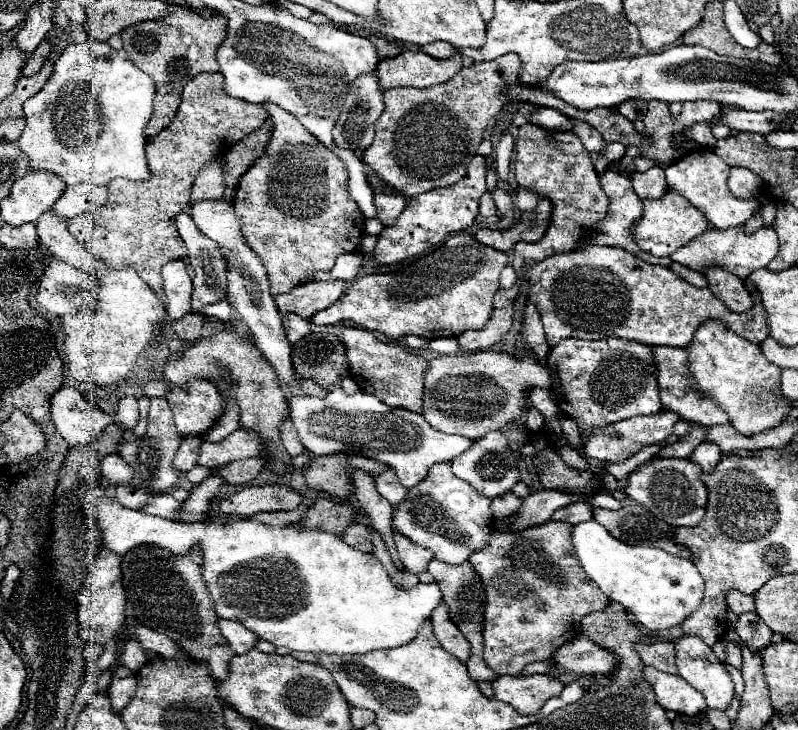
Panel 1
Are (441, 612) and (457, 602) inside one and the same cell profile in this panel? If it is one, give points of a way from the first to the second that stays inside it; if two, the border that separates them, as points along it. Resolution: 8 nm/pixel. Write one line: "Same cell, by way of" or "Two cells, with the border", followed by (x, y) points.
Two cells, with the border (442, 602), (445, 602), (445, 605), (449, 608), (449, 615), (453, 623), (456, 623), (459, 631), (470, 643), (471, 658), (466, 664)

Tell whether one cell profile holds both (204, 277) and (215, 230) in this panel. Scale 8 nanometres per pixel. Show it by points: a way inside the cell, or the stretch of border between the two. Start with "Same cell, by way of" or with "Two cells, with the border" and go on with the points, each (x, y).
Two cells, with the border (185, 211), (188, 212), (191, 219), (195, 222), (197, 229), (205, 237), (214, 241), (216, 246), (219, 246), (227, 268), (226, 299)

